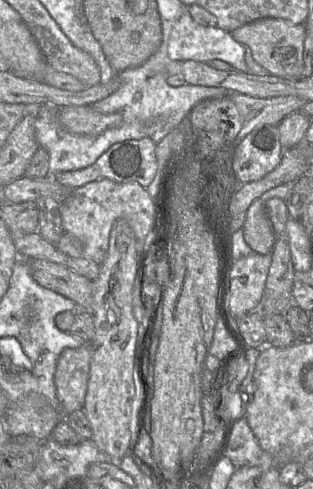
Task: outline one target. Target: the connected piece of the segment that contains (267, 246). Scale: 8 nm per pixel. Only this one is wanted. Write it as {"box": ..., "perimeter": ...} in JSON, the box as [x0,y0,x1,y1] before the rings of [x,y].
{"box":[242,198,276,254],"perimeter":[[[258,198],[251,203],[242,227],[246,242],[254,252],[259,254],[271,252],[276,241],[276,234],[267,215],[265,202]]]}

